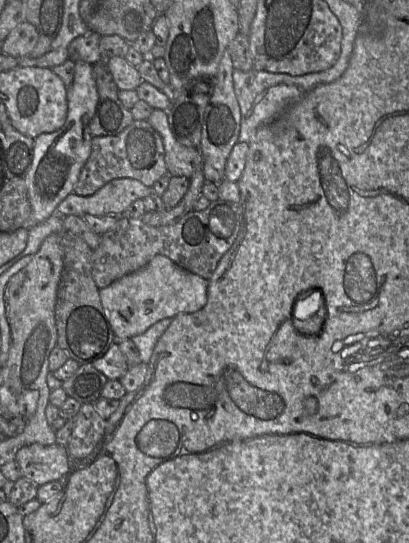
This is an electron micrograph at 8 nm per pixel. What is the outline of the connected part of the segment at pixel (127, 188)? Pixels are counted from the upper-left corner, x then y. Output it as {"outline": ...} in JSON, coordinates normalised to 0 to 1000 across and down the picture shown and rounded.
{"outline":[[[289,328],[267,333],[220,361],[169,357],[139,381],[144,394],[230,398],[296,398],[337,366],[352,366],[374,355],[372,344],[323,328]]]}

